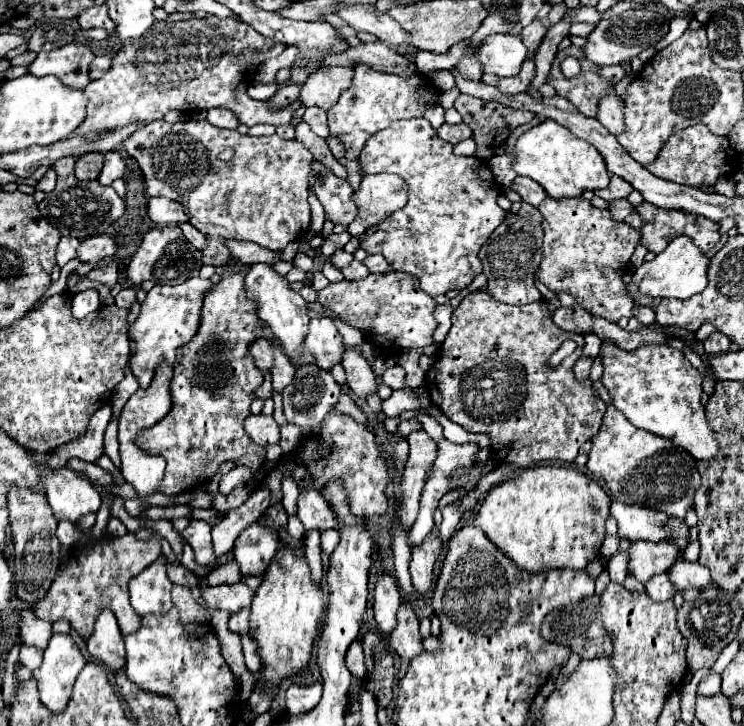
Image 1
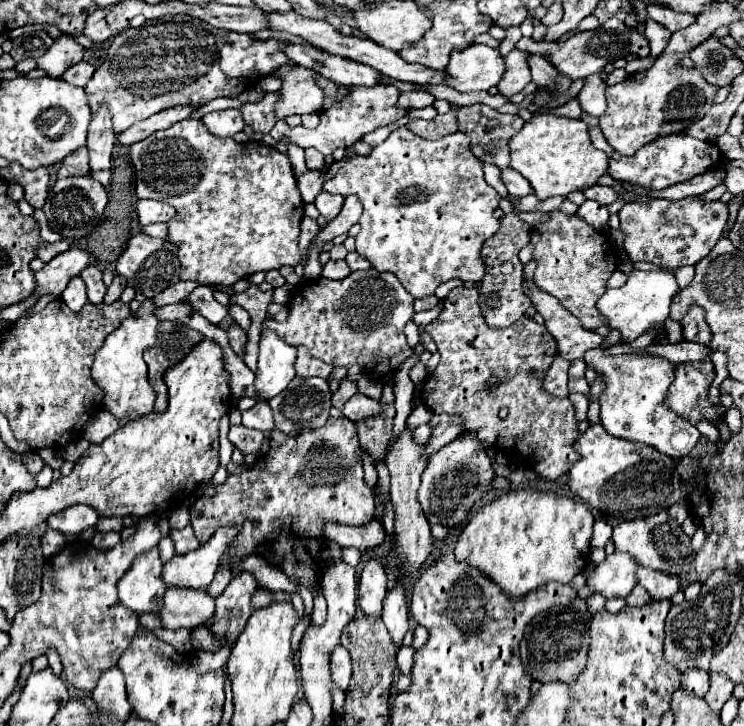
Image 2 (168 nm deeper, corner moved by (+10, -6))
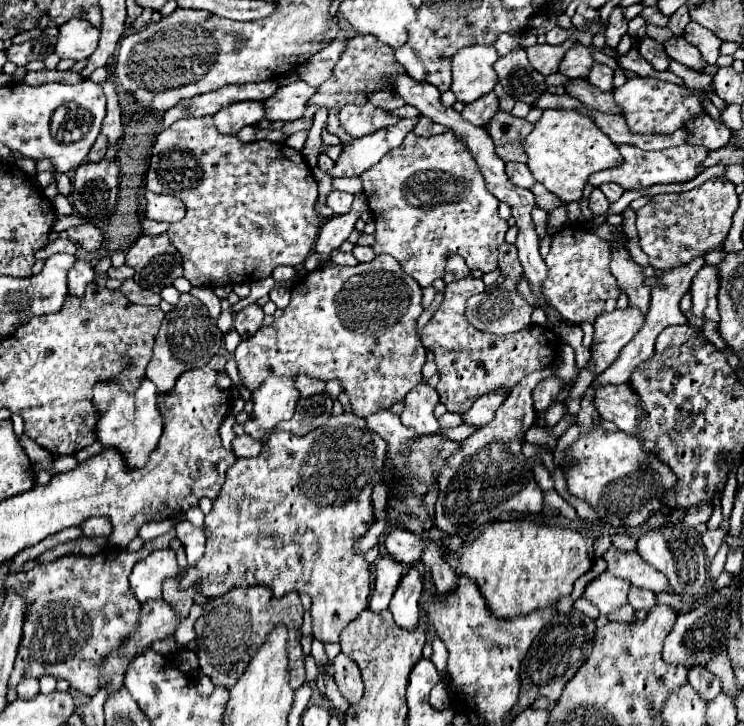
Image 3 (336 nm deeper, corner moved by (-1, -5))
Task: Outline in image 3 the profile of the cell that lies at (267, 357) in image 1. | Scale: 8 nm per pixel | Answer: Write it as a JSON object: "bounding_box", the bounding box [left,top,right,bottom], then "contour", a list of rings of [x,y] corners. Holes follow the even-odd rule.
{"bounding_box":[234,304,264,338],"contour":[[[250,304],[234,316],[234,328],[242,338],[248,338],[262,326],[262,320],[264,320],[262,308],[256,304]]]}

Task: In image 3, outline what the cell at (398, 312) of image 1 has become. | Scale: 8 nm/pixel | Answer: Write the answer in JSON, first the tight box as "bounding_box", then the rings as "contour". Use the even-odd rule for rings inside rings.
{"bounding_box":[234,256,426,416],"contour":[[[376,256],[372,262],[340,268],[332,262],[308,272],[292,286],[288,308],[270,326],[262,326],[254,336],[242,340],[234,352],[240,376],[248,390],[258,388],[268,376],[310,374],[324,382],[338,378],[348,392],[352,412],[368,416],[380,408],[390,408],[408,390],[422,382],[426,348],[416,334],[416,320],[422,314],[422,288],[408,276],[392,256]]]}

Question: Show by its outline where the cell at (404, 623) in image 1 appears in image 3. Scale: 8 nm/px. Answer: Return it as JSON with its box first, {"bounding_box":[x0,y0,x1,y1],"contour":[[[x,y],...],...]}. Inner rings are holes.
{"bounding_box":[390,566,422,630],"contour":[[[414,566],[402,576],[402,580],[394,592],[394,598],[390,602],[390,612],[394,616],[394,622],[400,628],[410,630],[410,628],[418,626],[420,594],[422,594],[422,578],[420,578],[418,568]]]}

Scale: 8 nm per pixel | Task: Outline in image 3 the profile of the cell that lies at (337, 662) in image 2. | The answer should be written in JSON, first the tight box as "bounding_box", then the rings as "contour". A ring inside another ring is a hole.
{"bounding_box":[334,652,362,704],"contour":[[[340,652],[336,658],[334,658],[334,670],[336,670],[336,684],[342,692],[342,696],[354,704],[360,700],[362,696],[362,678],[360,678],[360,668],[358,664],[346,656],[344,652]]]}

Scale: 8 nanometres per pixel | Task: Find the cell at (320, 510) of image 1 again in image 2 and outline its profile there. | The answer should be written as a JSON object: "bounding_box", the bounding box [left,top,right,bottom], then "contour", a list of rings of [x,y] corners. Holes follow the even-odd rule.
{"bounding_box":[323,519,387,551],"contour":[[[377,519],[369,521],[363,527],[327,523],[323,529],[323,535],[327,541],[337,541],[341,547],[355,547],[359,551],[375,549],[375,547],[383,545],[383,541],[387,537],[383,525]]]}

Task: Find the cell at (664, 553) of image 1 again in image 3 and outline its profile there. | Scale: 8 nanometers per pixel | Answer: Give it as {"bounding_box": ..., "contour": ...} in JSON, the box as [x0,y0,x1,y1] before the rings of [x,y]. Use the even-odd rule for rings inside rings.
{"bounding_box":[584,572,632,614],"contour":[[[604,572],[586,586],[584,598],[596,604],[600,614],[610,614],[628,602],[628,588],[632,588],[628,580]]]}

